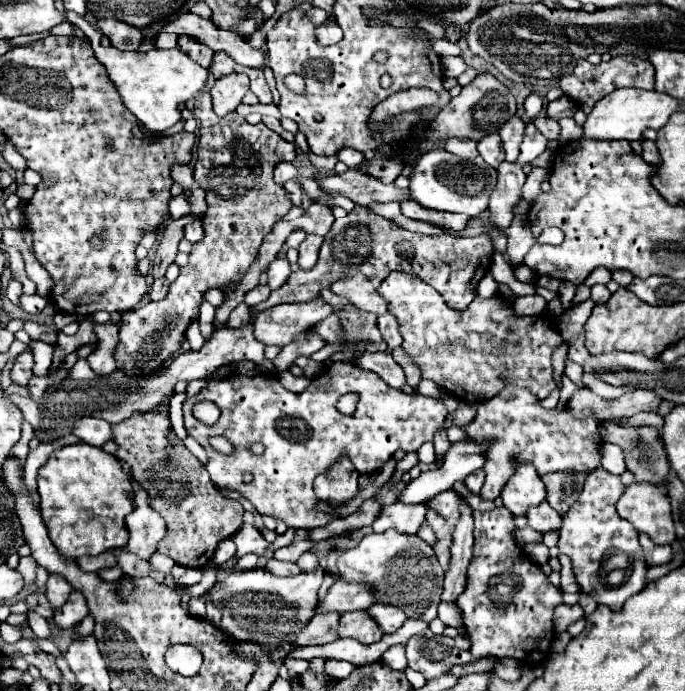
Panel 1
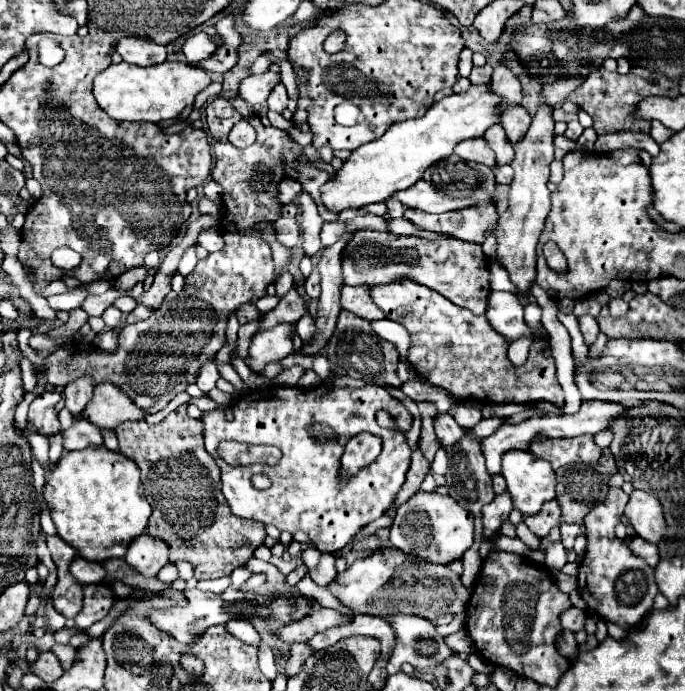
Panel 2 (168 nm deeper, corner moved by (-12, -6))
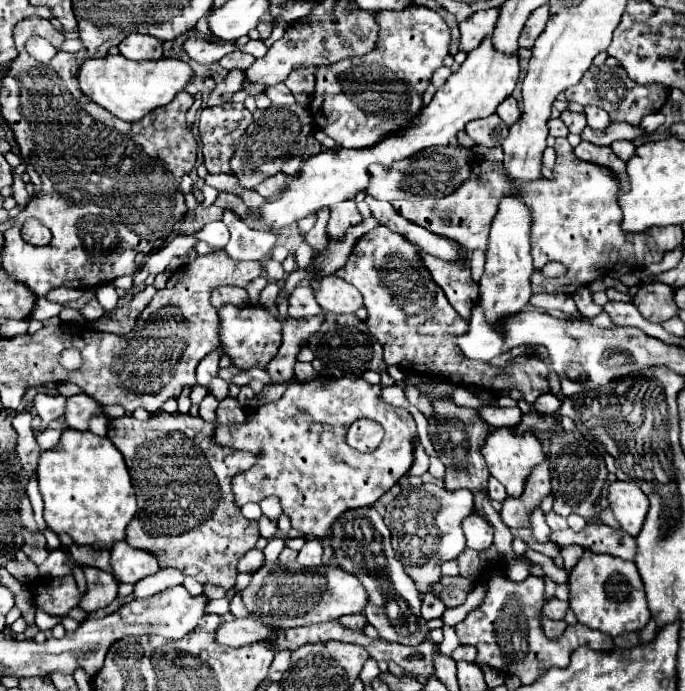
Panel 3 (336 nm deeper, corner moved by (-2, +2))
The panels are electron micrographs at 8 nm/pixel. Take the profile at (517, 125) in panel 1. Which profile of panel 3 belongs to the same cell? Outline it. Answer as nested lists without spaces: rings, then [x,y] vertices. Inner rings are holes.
[[[514,97],[504,99],[504,101],[498,105],[496,115],[498,115],[498,117],[500,117],[508,127],[510,127],[510,125],[514,125],[514,123],[518,121],[518,117],[520,117],[520,109],[518,109],[516,99],[514,99]]]

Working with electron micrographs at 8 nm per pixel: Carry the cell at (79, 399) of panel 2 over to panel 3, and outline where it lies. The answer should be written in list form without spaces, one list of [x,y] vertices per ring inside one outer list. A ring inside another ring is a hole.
[[[38,393],[34,398],[37,414],[46,425],[64,415],[66,402],[67,399],[61,394],[53,396],[46,393]]]

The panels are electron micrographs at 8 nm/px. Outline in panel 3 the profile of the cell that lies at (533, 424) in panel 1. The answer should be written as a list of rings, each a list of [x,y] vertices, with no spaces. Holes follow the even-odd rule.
[[[478,511],[470,513],[470,517],[466,517],[466,521],[462,521],[462,527],[464,527],[464,535],[466,535],[466,545],[470,549],[482,551],[492,545],[494,529],[490,527],[490,523],[484,517],[478,515]]]

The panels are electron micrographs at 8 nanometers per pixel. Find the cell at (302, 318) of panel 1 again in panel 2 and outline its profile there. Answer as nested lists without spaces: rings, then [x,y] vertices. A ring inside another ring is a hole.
[[[276,325],[272,329],[262,329],[258,331],[248,349],[250,365],[256,373],[262,373],[262,369],[268,363],[282,361],[294,351],[292,347],[292,329],[290,325]]]

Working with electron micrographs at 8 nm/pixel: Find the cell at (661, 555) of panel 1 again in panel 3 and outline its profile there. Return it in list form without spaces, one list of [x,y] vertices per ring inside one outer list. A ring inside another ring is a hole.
[[[588,523],[580,533],[572,529],[554,531],[552,541],[558,545],[578,543],[594,553],[610,553],[614,557],[628,561],[634,559],[636,553],[636,537],[622,533],[622,529],[612,529],[608,525],[596,525],[596,523]]]

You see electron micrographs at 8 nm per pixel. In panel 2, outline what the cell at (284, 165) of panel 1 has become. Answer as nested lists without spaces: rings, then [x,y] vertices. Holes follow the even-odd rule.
[[[284,179],[280,185],[278,185],[278,195],[276,195],[276,201],[280,205],[288,205],[294,201],[294,197],[302,191],[302,185],[298,181],[292,181],[292,179]]]

